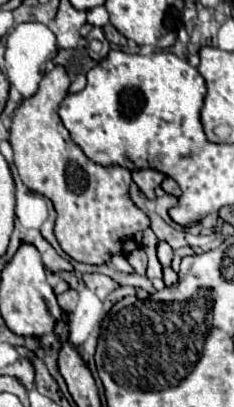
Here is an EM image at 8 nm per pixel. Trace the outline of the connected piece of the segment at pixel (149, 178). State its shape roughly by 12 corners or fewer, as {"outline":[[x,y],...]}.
{"outline":[[135,170],[135,182],[149,198],[161,184],[157,170]]}

